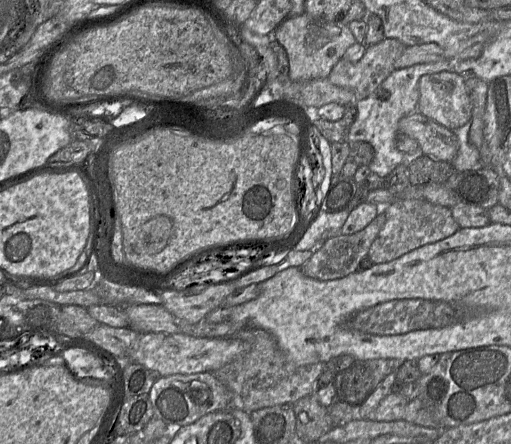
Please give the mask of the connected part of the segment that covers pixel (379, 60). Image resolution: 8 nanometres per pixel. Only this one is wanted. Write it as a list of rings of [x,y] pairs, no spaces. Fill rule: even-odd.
[[[384,38],[366,46],[357,62],[341,58],[332,68],[327,79],[334,85],[352,90],[357,101],[373,93],[384,79],[395,70],[394,62],[405,46],[397,39]]]

